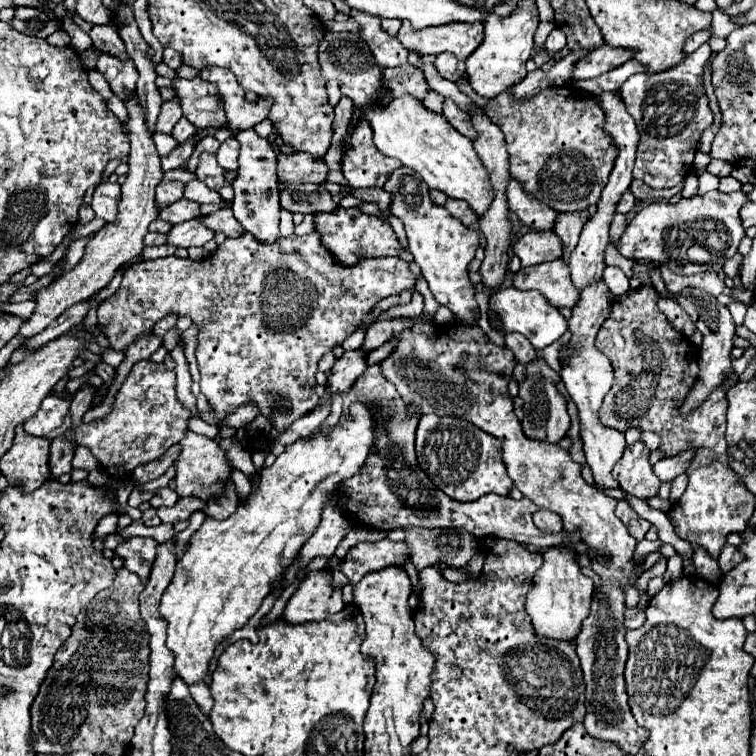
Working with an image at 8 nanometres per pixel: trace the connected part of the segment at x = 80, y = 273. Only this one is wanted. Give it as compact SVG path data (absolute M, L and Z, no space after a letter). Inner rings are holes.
M132 97L126 101L126 107L130 111L130 119L126 123L128 127L128 139L130 139L130 155L128 165L130 171L126 175L126 181L122 183L122 199L118 205L118 217L114 223L106 223L92 239L90 245L86 245L86 253L82 257L82 263L78 263L78 269L70 269L66 277L58 277L58 281L52 281L46 289L36 293L36 309L20 327L22 343L20 347L26 347L26 341L40 331L44 331L60 313L64 313L68 307L84 301L86 297L92 297L100 289L104 289L112 279L114 273L130 259L138 257L144 249L144 235L148 233L148 225L158 217L158 209L154 205L154 189L162 181L162 169L160 169L160 157L154 147L154 141L146 129L146 115L138 105L138 97Z

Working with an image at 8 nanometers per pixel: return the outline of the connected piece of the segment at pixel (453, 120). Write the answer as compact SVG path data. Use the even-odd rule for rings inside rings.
M446 99L444 103L444 117L450 121L450 125L460 131L464 137L468 137L470 141L474 141L478 137L476 129L472 127L472 121L470 121L470 115L466 115L464 111L460 111L450 99Z

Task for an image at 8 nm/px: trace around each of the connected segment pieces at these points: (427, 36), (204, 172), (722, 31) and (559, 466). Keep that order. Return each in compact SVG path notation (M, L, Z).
M402 21L398 41L406 49L416 49L420 55L452 53L460 61L466 61L484 41L484 21L476 23L450 23L442 27L430 27L416 31L408 21Z
M202 153L202 163L198 163L196 177L198 177L200 181L204 181L210 189L218 191L220 187L226 185L224 175L226 175L226 169L222 169L222 167L218 165L216 155L214 155L214 153Z
M720 9L712 11L712 15L714 15L714 21L712 21L714 37L724 37L724 35L732 33L732 29L734 29L734 27L738 27L738 25L732 21L732 17L730 17L730 15L726 15L726 13L722 13Z
M424 315L412 317L412 329L400 331L390 339L394 343L392 355L388 355L380 363L380 373L394 383L398 393L408 405L414 405L420 415L426 413L436 413L436 415L448 415L448 417L460 417L482 431L494 435L502 443L502 461L508 469L510 479L514 481L514 487L522 491L524 497L534 501L540 509L548 509L556 515L562 517L564 521L564 533L578 531L580 541L588 545L588 557L592 561L592 571L598 575L598 585L596 585L596 595L592 599L592 611L582 623L582 633L576 637L576 653L580 657L582 673L584 673L584 683L586 683L586 731L590 737L610 741L618 745L626 755L636 755L640 747L648 741L650 733L642 729L638 723L634 723L634 717L630 713L628 705L628 695L626 695L626 683L624 683L624 665L628 657L628 645L626 645L626 625L624 625L624 585L634 585L634 579L640 577L640 569L634 567L634 551L636 551L636 539L630 537L628 529L624 523L614 515L616 499L608 497L606 493L590 487L582 475L580 475L580 465L570 459L570 453L564 451L560 445L544 443L544 441L532 441L524 437L522 425L514 415L514 403L508 395L508 383L512 379L512 369L516 365L516 359L508 347L498 347L494 345L486 333L474 325L466 327L462 323L454 323L448 329L438 327L434 319L426 319Z

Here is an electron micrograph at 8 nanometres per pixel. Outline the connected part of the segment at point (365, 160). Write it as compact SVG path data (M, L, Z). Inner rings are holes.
M360 119L352 129L352 147L344 153L342 173L352 187L384 187L390 173L402 167L398 159L382 155L372 141L372 129L366 119Z

